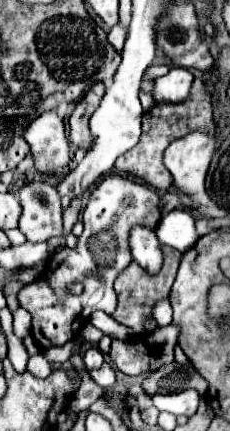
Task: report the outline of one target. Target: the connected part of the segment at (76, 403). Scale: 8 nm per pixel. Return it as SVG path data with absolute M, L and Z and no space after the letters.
M79 354L73 356L71 362L73 362L75 370L77 370L79 376L81 376L81 384L79 384L77 392L73 394L73 398L71 398L71 402L69 402L69 408L71 408L73 412L81 412L81 410L89 408L99 396L103 396L105 390L103 390L101 386L97 386L97 384L91 380L89 370L85 368L85 362L83 362L83 358L81 358Z

